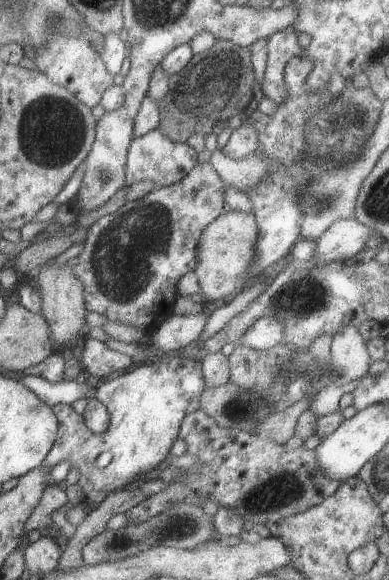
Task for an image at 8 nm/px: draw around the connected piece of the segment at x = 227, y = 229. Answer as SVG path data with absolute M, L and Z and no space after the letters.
M230 210L222 213L209 225L202 229L196 253L194 273L198 278L198 287L204 304L208 306L222 305L228 295L238 294L255 280L248 277L248 269L254 257L254 243L258 239L258 227L253 213Z

